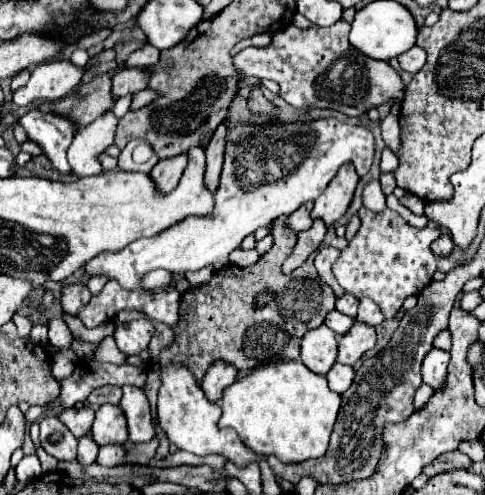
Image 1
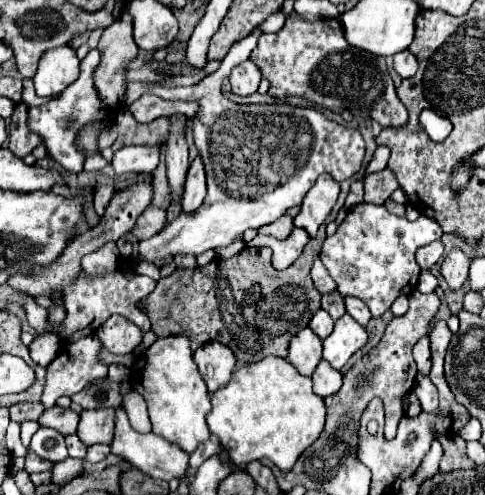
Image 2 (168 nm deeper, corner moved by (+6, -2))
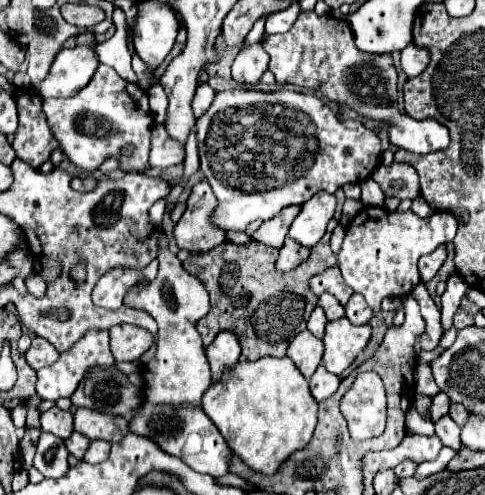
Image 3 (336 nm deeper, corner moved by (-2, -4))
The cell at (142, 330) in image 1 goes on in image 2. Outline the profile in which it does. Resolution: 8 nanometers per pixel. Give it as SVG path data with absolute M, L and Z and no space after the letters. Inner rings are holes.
M112 315L100 329L96 329L96 335L114 355L128 355L142 341L142 331L122 315Z

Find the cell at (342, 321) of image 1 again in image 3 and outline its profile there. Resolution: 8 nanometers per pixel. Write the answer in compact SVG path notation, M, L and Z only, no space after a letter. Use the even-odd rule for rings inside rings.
M316 307L316 309L312 311L310 319L308 319L308 331L310 331L314 337L322 339L322 337L324 337L324 325L326 325L324 311L322 311L320 307Z

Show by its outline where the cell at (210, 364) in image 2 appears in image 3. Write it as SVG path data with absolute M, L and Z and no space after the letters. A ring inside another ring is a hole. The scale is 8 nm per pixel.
M232 331L218 333L212 345L206 347L206 357L212 371L212 383L216 383L222 377L222 371L240 359L240 343L236 335Z

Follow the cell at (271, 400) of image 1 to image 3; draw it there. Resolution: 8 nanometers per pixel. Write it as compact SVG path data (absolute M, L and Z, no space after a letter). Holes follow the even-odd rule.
M288 357L238 361L232 369L224 369L222 379L204 393L202 409L220 429L234 455L238 455L252 471L274 475L296 449L308 445L316 427L316 401L330 397L338 385L340 377L328 373L322 365L310 377L308 385Z

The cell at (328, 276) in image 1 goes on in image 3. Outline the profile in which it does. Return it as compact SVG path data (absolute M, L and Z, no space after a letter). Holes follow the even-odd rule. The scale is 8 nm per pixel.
M330 267L330 269L322 271L320 275L314 275L310 279L310 289L316 295L320 295L320 293L332 293L342 305L346 305L348 299L350 299L350 295L352 295L352 289L344 283L338 267Z

